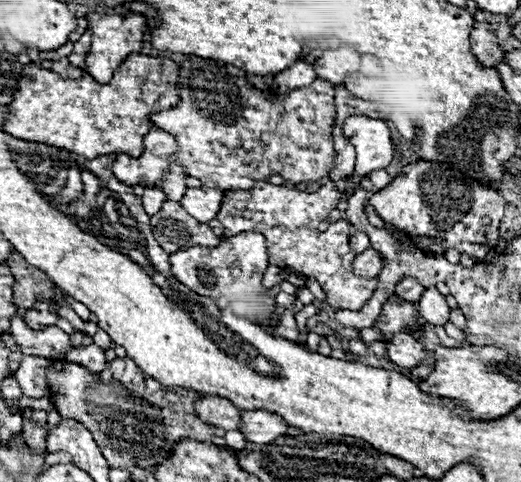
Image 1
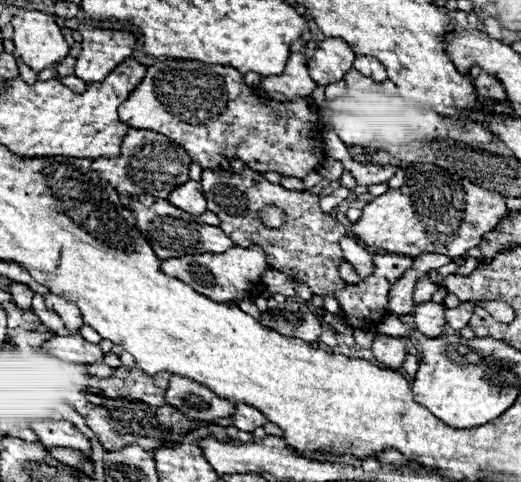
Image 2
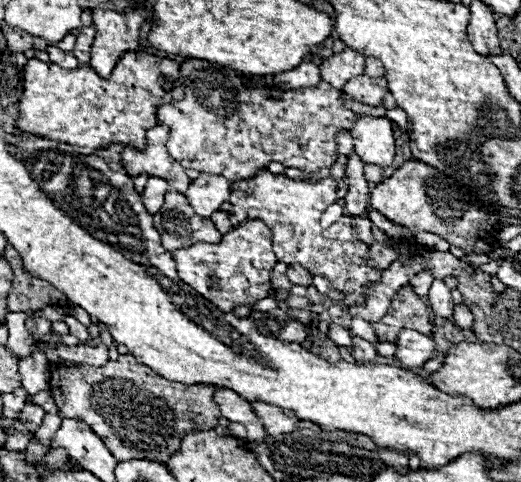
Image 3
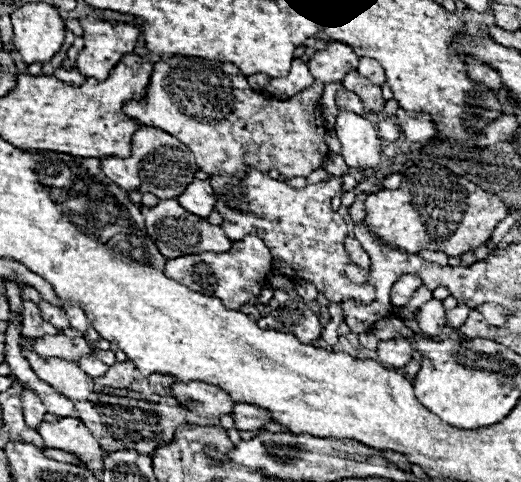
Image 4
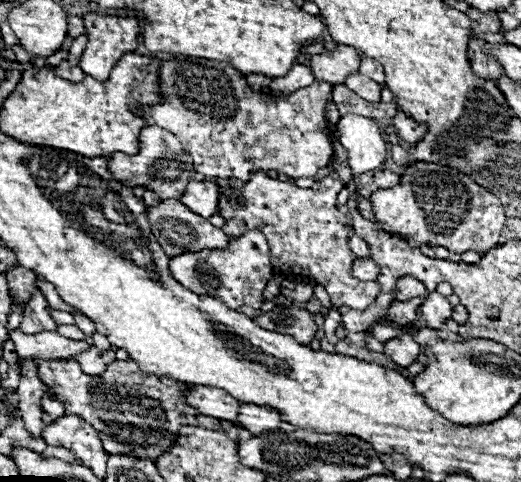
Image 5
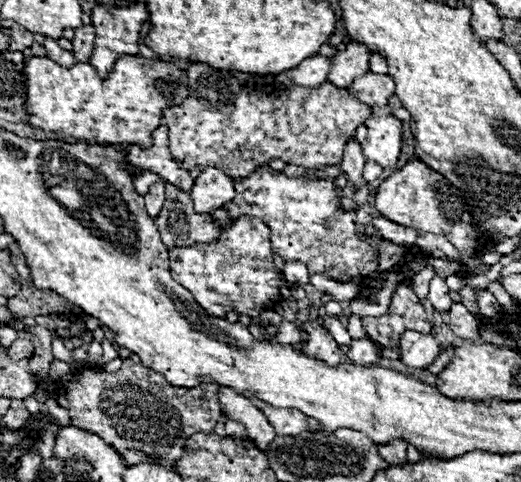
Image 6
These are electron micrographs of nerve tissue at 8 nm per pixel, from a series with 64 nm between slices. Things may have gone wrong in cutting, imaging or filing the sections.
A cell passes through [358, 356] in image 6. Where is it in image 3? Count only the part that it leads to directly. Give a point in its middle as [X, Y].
[363, 351]

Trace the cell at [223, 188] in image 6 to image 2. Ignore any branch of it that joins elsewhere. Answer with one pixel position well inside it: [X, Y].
[191, 198]

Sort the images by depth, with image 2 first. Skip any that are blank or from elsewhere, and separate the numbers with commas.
2, 4, 5, 1, 3, 6

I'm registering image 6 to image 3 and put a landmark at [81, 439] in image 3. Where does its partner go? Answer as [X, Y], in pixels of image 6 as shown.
[84, 443]

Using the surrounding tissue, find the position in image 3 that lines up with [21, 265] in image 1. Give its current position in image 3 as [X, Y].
[19, 269]

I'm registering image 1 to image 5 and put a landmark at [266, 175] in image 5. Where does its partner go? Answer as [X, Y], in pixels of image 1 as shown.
[266, 184]

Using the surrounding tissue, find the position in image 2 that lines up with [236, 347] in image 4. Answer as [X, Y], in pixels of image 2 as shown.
[241, 348]

